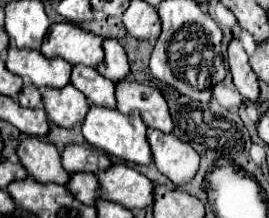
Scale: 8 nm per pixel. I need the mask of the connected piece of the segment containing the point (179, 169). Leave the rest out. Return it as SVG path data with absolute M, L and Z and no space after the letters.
M150 131L148 143L154 165L160 173L164 173L174 185L184 185L192 181L198 171L200 157L196 151L192 151L188 143L180 141L174 133L162 131Z

